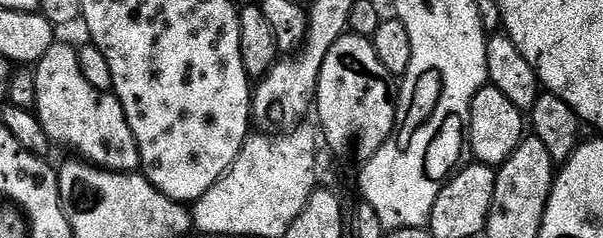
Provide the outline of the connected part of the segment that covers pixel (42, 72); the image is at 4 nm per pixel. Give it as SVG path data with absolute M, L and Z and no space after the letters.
M54 43L51 50L42 60L35 65L37 71L37 105L35 111L41 120L43 130L48 134L54 145L66 144L74 148L78 157L84 158L95 168L104 168L107 172L131 172L136 173L141 167L141 155L135 134L125 117L123 106L118 102L116 95L109 92L101 92L98 88L92 88L83 78L81 69L81 57L78 49L69 44Z

